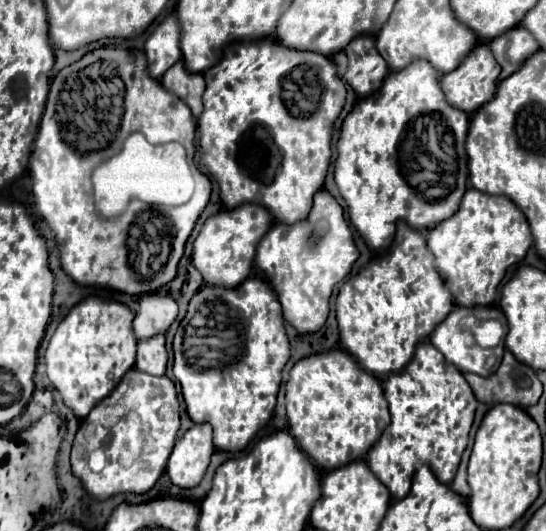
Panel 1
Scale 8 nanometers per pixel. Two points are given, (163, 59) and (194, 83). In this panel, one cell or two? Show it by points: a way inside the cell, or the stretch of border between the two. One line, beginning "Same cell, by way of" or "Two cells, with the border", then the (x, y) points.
Two cells, with the border (160, 81), (162, 79), (162, 76), (172, 66), (174, 66), (176, 62), (181, 61)

